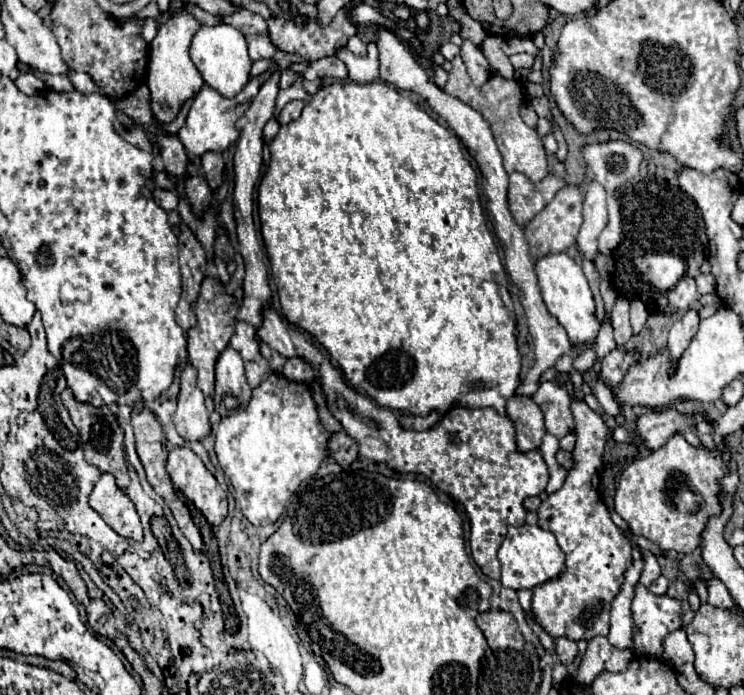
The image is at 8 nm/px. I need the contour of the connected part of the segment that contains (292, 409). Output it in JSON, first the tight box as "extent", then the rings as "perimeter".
{"extent":[215,372,331,526],"perimeter":[[[273,372],[265,382],[253,388],[251,402],[247,404],[243,412],[235,412],[221,418],[219,430],[215,434],[215,454],[225,476],[235,488],[235,500],[243,516],[253,526],[273,524],[281,516],[291,494],[299,488],[303,480],[311,478],[319,470],[321,462],[329,456],[329,450],[327,450],[329,438],[331,438],[331,432],[327,432],[319,420],[317,404],[313,400],[311,390],[301,382],[287,380],[279,372]]]}

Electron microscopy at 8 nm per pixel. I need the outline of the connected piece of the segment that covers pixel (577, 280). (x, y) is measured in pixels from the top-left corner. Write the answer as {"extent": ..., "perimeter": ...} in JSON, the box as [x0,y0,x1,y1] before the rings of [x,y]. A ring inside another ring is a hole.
{"extent":[535,252,601,348],"perimeter":[[[561,252],[561,254],[551,254],[537,260],[535,272],[539,278],[539,288],[541,288],[545,306],[549,308],[549,314],[565,328],[569,342],[577,348],[593,344],[599,336],[601,320],[595,316],[595,300],[581,266],[569,254]]]}

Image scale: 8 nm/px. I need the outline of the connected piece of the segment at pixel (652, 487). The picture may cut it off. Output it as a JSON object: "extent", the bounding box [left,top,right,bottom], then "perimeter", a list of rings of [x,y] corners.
{"extent":[615,436,727,554],"perimeter":[[[673,436],[663,448],[651,452],[647,458],[635,458],[625,472],[621,474],[617,492],[615,492],[615,512],[627,522],[629,530],[641,536],[649,536],[649,532],[657,532],[649,536],[661,550],[675,550],[683,554],[691,554],[699,546],[699,534],[705,528],[707,518],[719,512],[719,478],[725,476],[727,470],[721,462],[719,450],[705,450],[689,446],[681,436]]]}

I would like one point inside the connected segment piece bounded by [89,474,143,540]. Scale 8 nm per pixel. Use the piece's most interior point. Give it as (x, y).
(107, 500)

